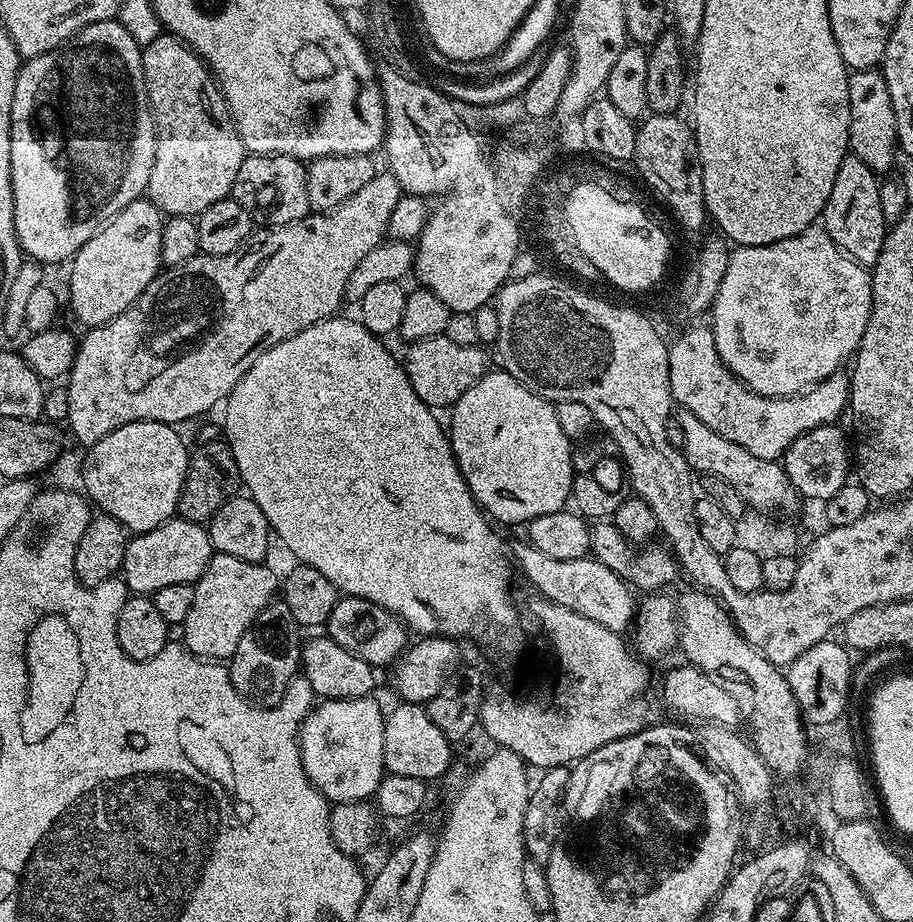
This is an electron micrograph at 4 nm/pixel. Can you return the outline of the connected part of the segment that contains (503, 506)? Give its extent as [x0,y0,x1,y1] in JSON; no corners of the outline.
[450,370,573,525]

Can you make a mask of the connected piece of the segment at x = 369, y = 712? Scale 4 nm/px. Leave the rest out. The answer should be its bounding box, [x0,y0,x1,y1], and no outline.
[298,695,386,804]

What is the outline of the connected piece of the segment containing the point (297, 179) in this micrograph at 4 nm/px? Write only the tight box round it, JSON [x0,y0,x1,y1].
[231,155,309,228]

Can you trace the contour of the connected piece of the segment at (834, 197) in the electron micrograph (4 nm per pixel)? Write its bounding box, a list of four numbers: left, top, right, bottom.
[822,154,886,266]

